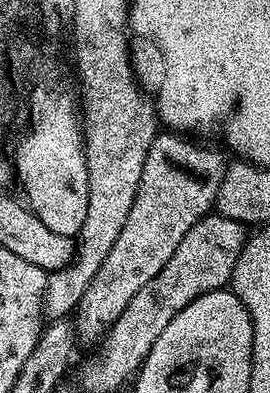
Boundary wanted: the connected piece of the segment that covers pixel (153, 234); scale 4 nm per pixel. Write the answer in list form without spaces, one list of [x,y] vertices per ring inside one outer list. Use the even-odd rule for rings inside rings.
[[[174,131],[156,133],[149,155],[145,155],[145,171],[141,171],[141,183],[129,219],[125,219],[117,243],[113,243],[109,255],[105,255],[101,271],[93,275],[93,283],[89,283],[74,314],[73,324],[80,338],[98,338],[106,334],[121,311],[129,307],[129,299],[133,299],[133,295],[173,259],[173,251],[177,251],[177,243],[185,239],[185,231],[214,210],[225,160],[217,150],[195,141],[198,140]]]

